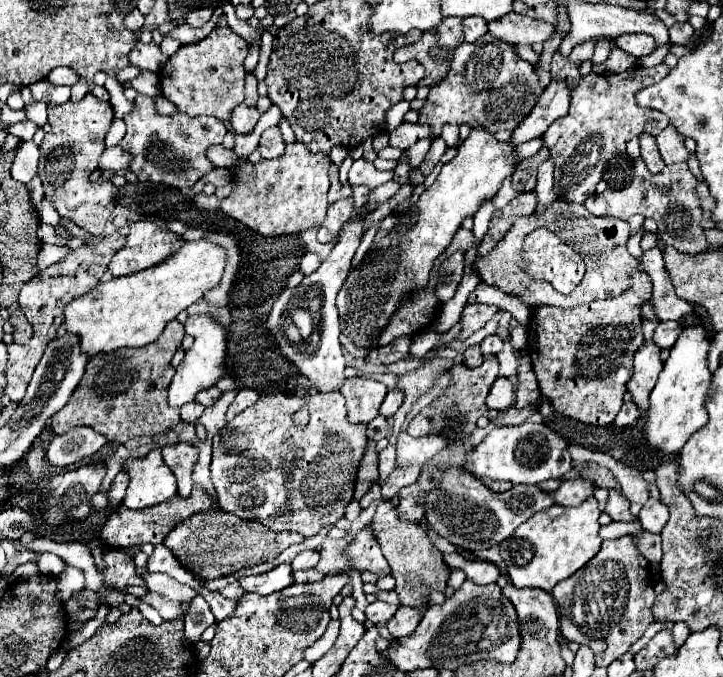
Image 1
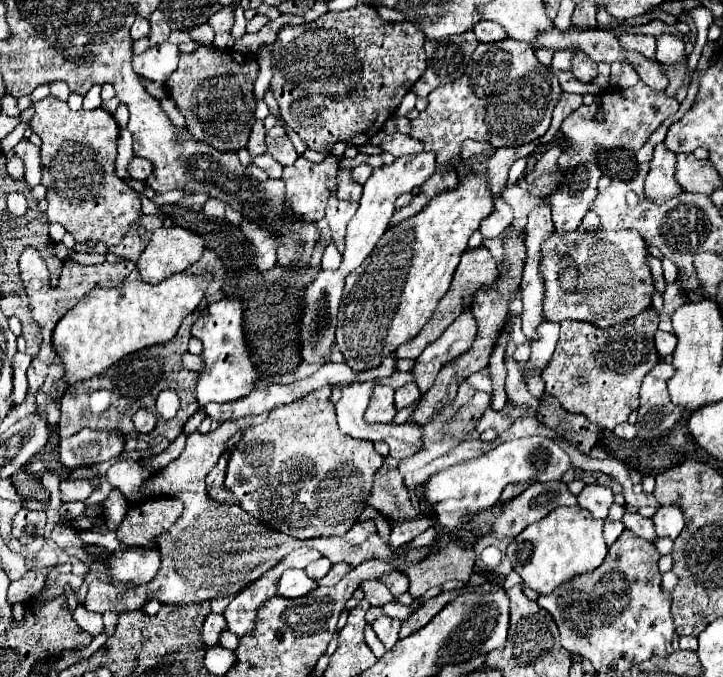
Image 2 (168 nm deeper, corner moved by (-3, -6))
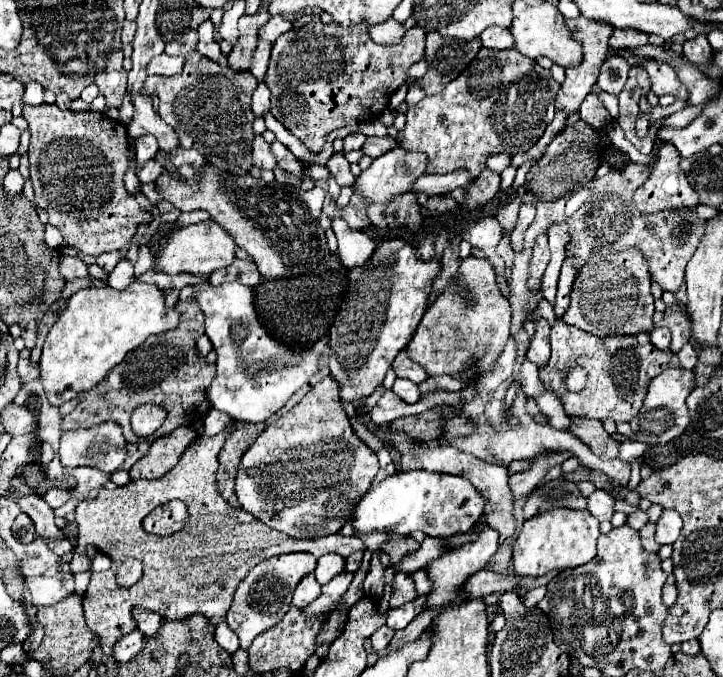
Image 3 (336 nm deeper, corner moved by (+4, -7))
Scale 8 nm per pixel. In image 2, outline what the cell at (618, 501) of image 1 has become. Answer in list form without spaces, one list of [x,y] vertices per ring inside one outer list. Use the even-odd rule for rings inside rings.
[[[626,511],[624,517],[622,517],[622,523],[626,529],[634,531],[638,537],[646,539],[646,541],[654,541],[656,539],[656,533],[654,533],[654,523],[638,513],[632,513],[632,511]]]

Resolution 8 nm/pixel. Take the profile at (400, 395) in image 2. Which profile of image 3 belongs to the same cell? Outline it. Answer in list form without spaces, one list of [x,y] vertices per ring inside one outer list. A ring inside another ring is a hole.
[[[397,378],[397,380],[395,380],[393,392],[395,392],[395,394],[401,398],[401,400],[405,400],[405,402],[409,402],[409,404],[417,402],[417,400],[419,400],[419,396],[421,396],[419,386],[417,386],[415,382],[405,380],[405,378]]]

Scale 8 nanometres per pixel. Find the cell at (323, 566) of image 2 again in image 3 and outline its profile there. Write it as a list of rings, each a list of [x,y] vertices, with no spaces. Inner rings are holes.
[[[325,554],[317,560],[317,568],[315,568],[315,578],[317,582],[323,586],[327,584],[333,576],[341,574],[345,570],[345,556],[339,554]]]

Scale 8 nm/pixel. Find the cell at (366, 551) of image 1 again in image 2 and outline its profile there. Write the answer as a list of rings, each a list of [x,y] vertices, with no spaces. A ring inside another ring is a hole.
[[[392,571],[392,573],[384,573],[384,577],[380,577],[380,581],[390,589],[390,593],[396,597],[404,591],[408,591],[408,579],[404,573],[400,571]]]

